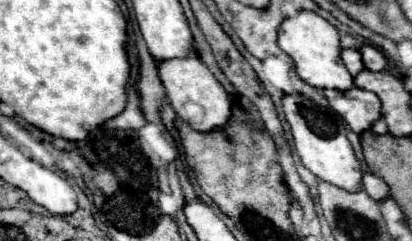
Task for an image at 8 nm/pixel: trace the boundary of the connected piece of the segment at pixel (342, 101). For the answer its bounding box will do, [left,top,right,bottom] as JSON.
[323,87,381,135]

